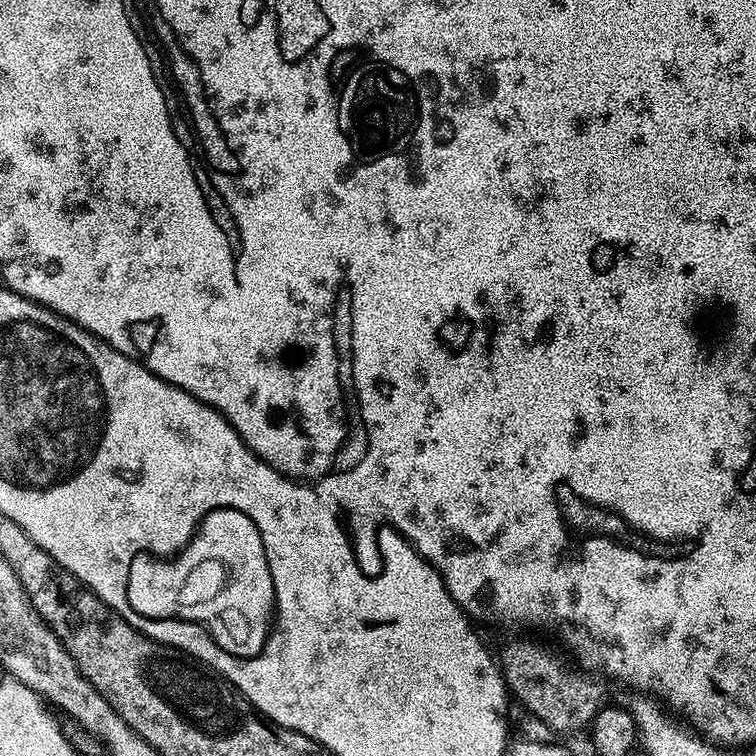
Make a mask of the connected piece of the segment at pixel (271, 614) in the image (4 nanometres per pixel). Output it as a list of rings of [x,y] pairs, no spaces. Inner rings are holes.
[[[212,504],[192,524],[184,544],[176,544],[176,548],[136,548],[132,560],[128,560],[128,572],[124,572],[124,600],[136,616],[144,616],[152,624],[192,624],[192,628],[200,628],[228,660],[240,660],[240,664],[260,660],[272,644],[272,631],[280,628],[280,588],[276,588],[276,568],[272,568],[272,556],[268,556],[268,540],[264,540],[264,528],[256,524],[256,516],[240,504]],[[168,564],[172,564],[173,576],[168,576]]]

